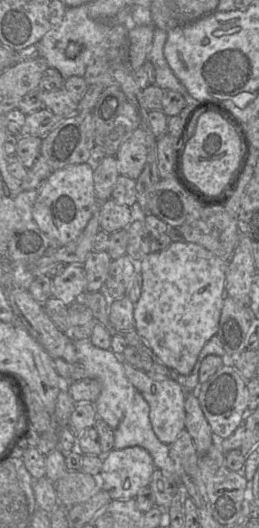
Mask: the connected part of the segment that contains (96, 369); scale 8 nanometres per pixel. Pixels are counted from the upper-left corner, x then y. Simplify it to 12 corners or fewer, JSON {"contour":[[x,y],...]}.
{"contour":[[73,343],[88,378],[101,383],[94,406],[114,448],[142,447],[156,469],[178,478],[170,446],[154,433],[150,407],[120,356]]}

